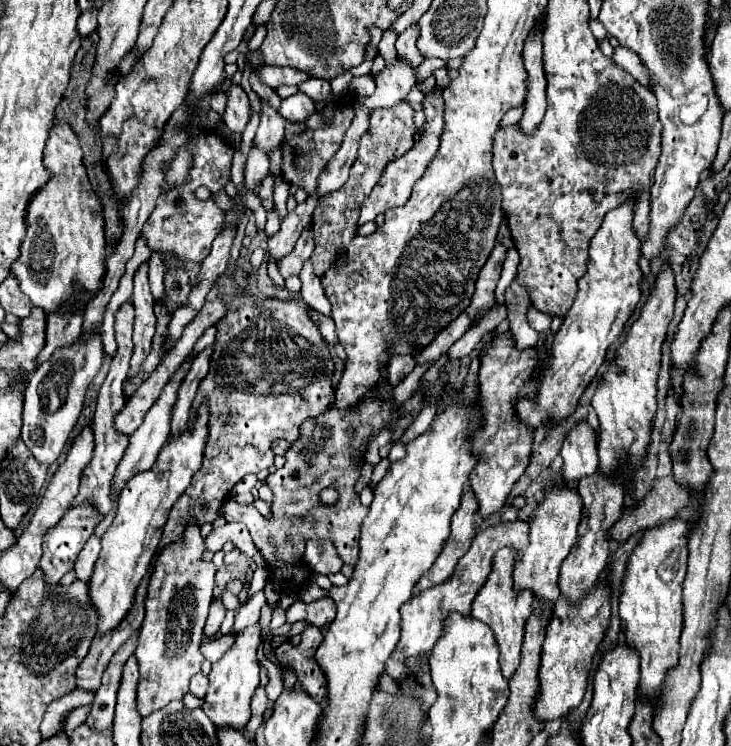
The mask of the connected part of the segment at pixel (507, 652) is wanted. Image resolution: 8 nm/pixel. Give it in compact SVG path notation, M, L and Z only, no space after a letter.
M501 548L493 556L493 570L487 578L487 582L481 586L477 598L473 600L473 612L471 616L489 624L495 632L495 640L501 650L501 670L505 678L511 678L513 672L519 666L519 656L521 656L521 644L523 644L523 632L525 632L525 620L529 618L531 612L531 602L533 594L531 592L517 592L513 588L513 566L515 566L517 552L513 548Z

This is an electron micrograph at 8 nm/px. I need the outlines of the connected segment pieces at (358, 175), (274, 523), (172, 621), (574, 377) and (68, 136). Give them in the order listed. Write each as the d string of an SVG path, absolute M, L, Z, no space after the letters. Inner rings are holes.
M407 102L395 104L391 108L373 110L371 128L361 138L359 156L351 168L351 176L349 176L347 184L343 188L335 190L333 194L323 196L323 200L319 200L315 214L313 214L313 226L311 226L315 232L315 250L311 254L311 262L313 262L317 276L323 276L329 270L329 266L337 260L337 252L341 248L347 248L349 242L353 240L353 236L357 234L359 208L365 202L365 198L369 196L369 192L373 190L373 186L377 184L377 180L381 178L381 172L385 170L385 166L393 160L397 160L397 156L403 156L409 148L413 148L413 136L417 132L417 128L413 124L413 114L415 112Z
M375 390L373 398L365 398L361 404L355 406L355 410L351 412L339 412L339 410L325 410L319 418L315 420L305 420L301 424L301 436L295 444L291 444L289 452L285 454L287 462L283 468L279 468L277 472L269 474L267 478L267 486L271 488L273 492L273 506L271 506L271 516L273 520L267 520L259 514L259 510L255 510L253 504L249 506L243 506L243 504L237 504L233 498L227 500L225 504L225 520L239 520L243 522L251 536L253 536L253 542L255 546L261 550L261 554L265 556L267 560L267 568L269 568L269 580L279 588L279 590L293 590L293 588L305 588L309 578L311 578L311 570L307 568L307 564L303 562L303 550L305 550L305 542L307 540L331 540L333 544L337 544L339 548L339 556L343 562L347 564L355 564L357 562L357 556L359 556L359 548L357 548L357 540L359 540L359 532L361 532L361 522L363 518L367 516L367 508L359 502L353 486L355 482L359 480L359 470L361 466L357 464L359 460L359 446L363 440L371 442L377 432L387 424L391 422L391 426L395 426L395 420L397 420L397 414L399 414L399 406L393 404L393 400L387 400L383 402L379 398L379 392ZM315 442L315 448L309 448L309 444ZM327 486L333 486L335 490L339 490L339 502L335 506L321 506L319 504L319 492Z
M189 522L185 540L169 544L157 558L145 600L145 620L135 650L141 672L137 688L137 710L141 716L165 708L171 700L181 700L189 692L191 676L201 670L203 654L199 652L199 644L215 586L215 566L213 562L201 560L203 552L205 542L199 534L199 526Z
M625 202L605 216L601 228L591 240L587 274L577 284L579 290L573 308L567 312L551 346L551 356L541 370L541 388L535 398L517 400L517 416L533 428L543 422L561 422L575 412L583 390L603 364L607 348L619 338L625 322L639 302L639 284L643 276L639 268L641 242L633 232L631 220L633 206L631 202Z
M65 120L53 122L43 162L53 172L53 178L29 202L25 218L27 234L21 242L21 256L13 262L11 272L19 278L21 292L29 296L33 306L51 314L75 298L77 302L89 302L93 298L91 292L97 292L103 284L107 254L101 202L83 166L79 138Z

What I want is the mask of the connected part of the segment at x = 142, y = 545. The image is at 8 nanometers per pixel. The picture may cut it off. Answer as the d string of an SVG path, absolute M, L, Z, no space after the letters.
M203 402L199 408L195 430L185 430L179 438L167 442L161 448L153 468L133 476L123 488L119 496L117 516L101 538L101 546L103 546L101 556L95 564L95 572L89 582L91 600L101 616L97 634L115 628L131 610L135 590L141 578L149 572L151 558L157 552L157 544L161 540L169 510L183 494L183 490L189 486L191 476L201 468L203 448L207 440L207 420L209 420L209 408Z

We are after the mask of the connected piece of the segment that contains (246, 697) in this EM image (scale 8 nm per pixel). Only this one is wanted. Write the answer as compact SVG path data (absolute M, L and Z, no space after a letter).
M257 622L235 634L233 646L213 664L209 672L209 690L205 696L203 710L217 728L243 730L251 718L249 704L255 688L259 686L259 660L257 660L259 642L261 642L261 624Z

